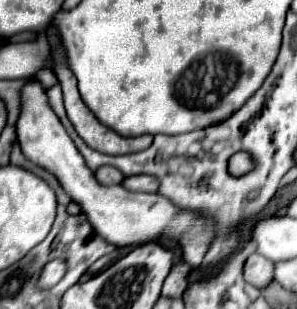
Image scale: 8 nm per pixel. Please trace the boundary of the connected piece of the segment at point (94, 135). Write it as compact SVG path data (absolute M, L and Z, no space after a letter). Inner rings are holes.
M49 30L49 38L51 38L51 44L55 46L55 52L57 52L57 64L55 64L55 76L59 78L59 84L63 88L63 98L65 98L65 110L67 110L67 116L71 120L71 124L75 126L77 134L85 140L85 144L101 154L113 154L113 156L119 156L119 154L131 154L131 152L139 152L139 150L145 150L147 146L151 146L153 142L153 136L151 134L143 134L143 136L135 136L135 138L125 138L125 136L119 136L115 134L111 128L103 126L93 114L91 110L87 110L87 106L83 104L81 96L79 96L79 90L77 90L77 82L75 82L75 76L71 74L71 70L67 70L67 64L63 62L63 52L61 48L57 48L59 44L59 36L55 30Z

